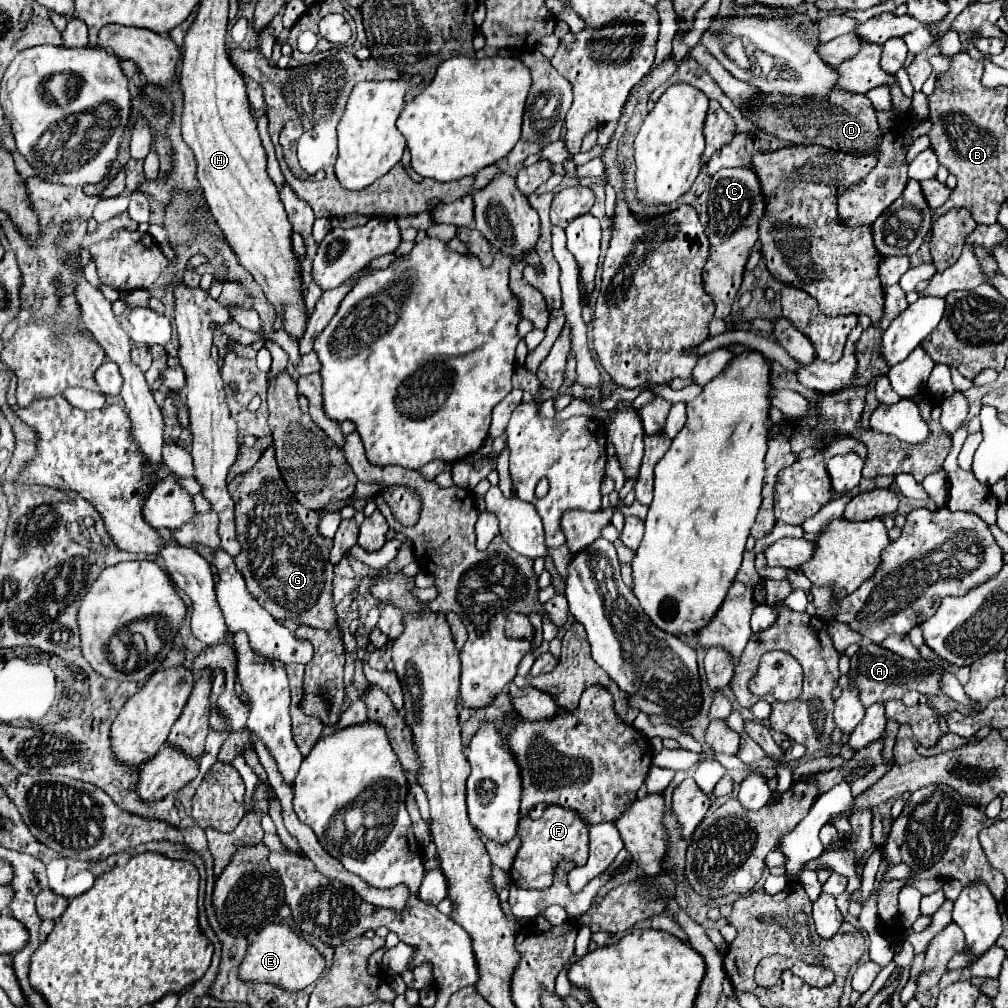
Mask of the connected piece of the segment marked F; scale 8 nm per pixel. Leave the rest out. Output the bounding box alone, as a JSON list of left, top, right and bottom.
[511,805,589,889]

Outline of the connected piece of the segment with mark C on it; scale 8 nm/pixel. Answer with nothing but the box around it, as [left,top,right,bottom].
[703,169,765,319]

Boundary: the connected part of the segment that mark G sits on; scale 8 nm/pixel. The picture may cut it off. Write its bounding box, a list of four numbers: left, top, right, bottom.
[227,445,337,631]

